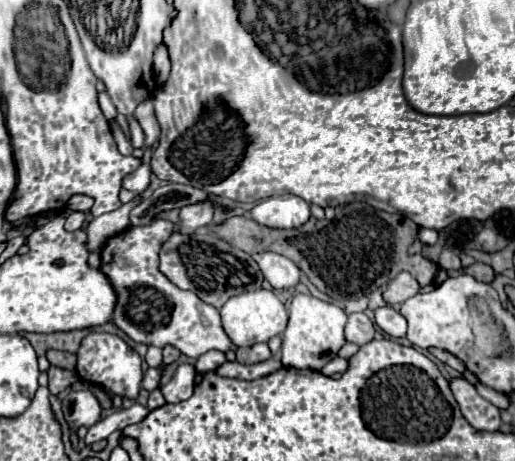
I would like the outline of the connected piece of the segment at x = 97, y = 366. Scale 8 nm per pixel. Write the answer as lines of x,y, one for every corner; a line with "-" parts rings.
90,333
78,351
78,375
88,381
96,383
106,389
110,397
126,397
136,399
140,385
142,385
142,359
140,355
128,347
120,337
110,333

